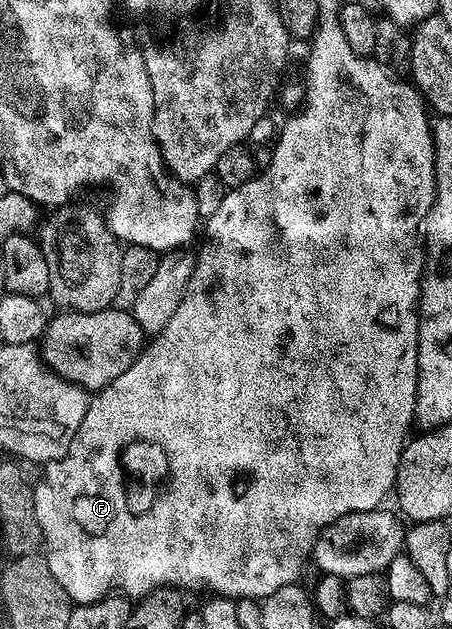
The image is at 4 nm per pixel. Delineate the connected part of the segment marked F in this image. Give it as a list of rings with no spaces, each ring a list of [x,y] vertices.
[[[319,21],[308,45],[310,45],[310,55],[306,58],[304,101],[289,115],[291,118],[283,126],[281,123],[272,142],[271,162],[267,166],[261,167],[260,172],[255,173],[254,177],[248,179],[242,186],[227,189],[222,195],[220,204],[214,207],[214,215],[205,219],[206,243],[203,244],[202,251],[197,251],[194,271],[190,277],[188,288],[184,292],[184,300],[180,300],[180,308],[176,308],[176,312],[172,312],[172,320],[168,320],[168,324],[164,324],[162,333],[153,335],[145,343],[138,359],[124,372],[120,372],[120,376],[116,376],[114,380],[91,397],[90,407],[80,428],[65,447],[65,450],[67,449],[66,455],[56,459],[55,462],[48,463],[46,471],[42,474],[42,479],[33,483],[36,520],[42,529],[42,541],[48,560],[48,568],[52,572],[52,576],[56,576],[60,588],[64,588],[64,592],[70,597],[71,603],[95,602],[115,592],[131,600],[141,600],[158,586],[175,588],[203,586],[204,589],[210,590],[206,592],[213,592],[215,595],[231,600],[239,600],[238,598],[263,600],[282,585],[297,583],[302,578],[300,577],[302,569],[305,568],[306,562],[308,566],[314,553],[314,540],[325,526],[332,524],[345,514],[379,509],[385,503],[382,501],[389,494],[391,497],[392,491],[395,489],[402,447],[406,445],[408,435],[411,433],[410,422],[412,426],[415,421],[414,405],[418,391],[418,297],[422,291],[422,268],[426,264],[424,238],[420,231],[423,229],[426,217],[430,215],[436,192],[432,114],[426,105],[426,99],[414,87],[413,81],[407,80],[405,77],[403,77],[404,79],[397,78],[394,75],[397,73],[391,72],[373,56],[352,52],[348,40],[344,40],[344,32],[338,21]]]

